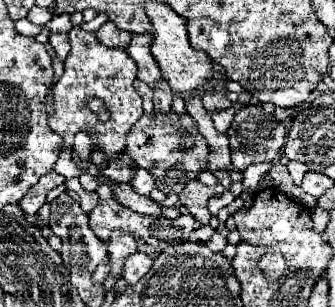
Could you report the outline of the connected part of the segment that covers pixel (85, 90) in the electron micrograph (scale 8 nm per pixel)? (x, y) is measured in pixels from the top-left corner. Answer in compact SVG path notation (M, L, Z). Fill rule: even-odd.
M73 28L69 32L69 42L71 52L65 60L65 72L53 88L55 114L49 118L49 126L63 138L63 150L73 146L75 134L83 130L93 140L93 146L99 146L101 152L111 158L123 152L127 132L143 116L141 96L133 88L133 80L137 78L137 64L133 64L133 58L125 50L107 48L93 36L93 32L85 32L81 28ZM89 96L97 96L107 104L107 110L111 112L109 122L99 122L97 114L87 108Z

